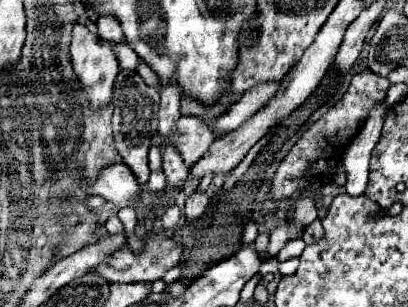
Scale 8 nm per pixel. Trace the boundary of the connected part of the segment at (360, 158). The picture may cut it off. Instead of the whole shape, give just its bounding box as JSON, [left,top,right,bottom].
[343,99,388,195]

